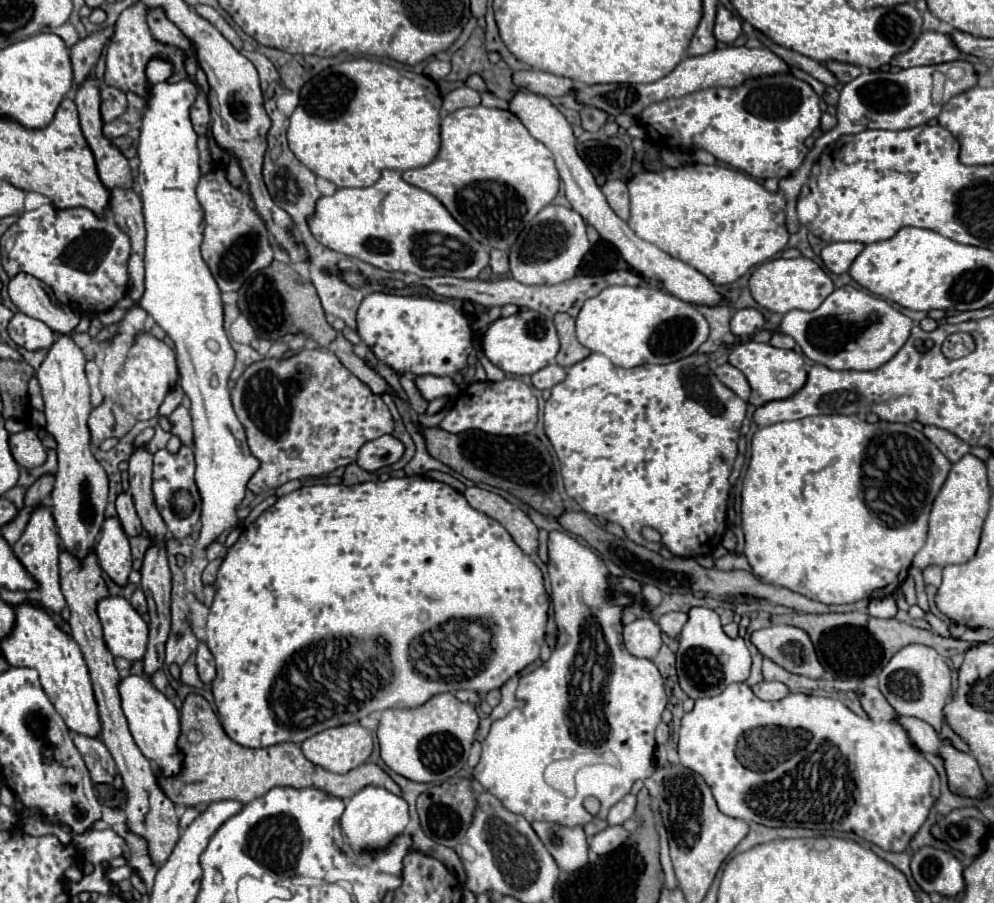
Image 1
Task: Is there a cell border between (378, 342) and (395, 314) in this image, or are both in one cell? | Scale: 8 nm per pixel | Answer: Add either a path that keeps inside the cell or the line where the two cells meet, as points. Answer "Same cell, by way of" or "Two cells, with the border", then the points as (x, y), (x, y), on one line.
Same cell, by way of (395, 344), (396, 329)

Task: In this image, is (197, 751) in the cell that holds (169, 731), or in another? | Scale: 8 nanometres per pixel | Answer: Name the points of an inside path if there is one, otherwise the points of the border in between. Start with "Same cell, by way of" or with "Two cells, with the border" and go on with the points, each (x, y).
Two cells, with the border (155, 770), (160, 771), (160, 773), (166, 777), (177, 775), (181, 771), (183, 754), (179, 752), (177, 746), (177, 742), (181, 731), (180, 711)

